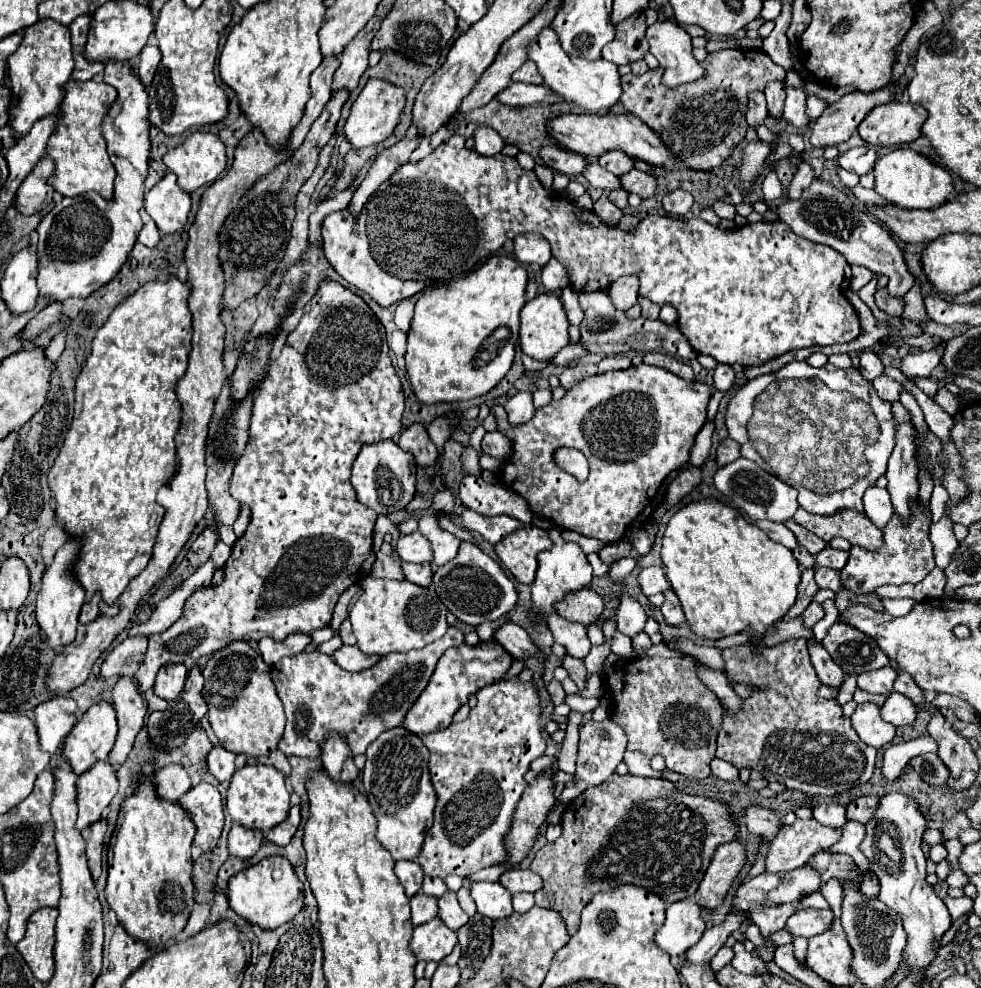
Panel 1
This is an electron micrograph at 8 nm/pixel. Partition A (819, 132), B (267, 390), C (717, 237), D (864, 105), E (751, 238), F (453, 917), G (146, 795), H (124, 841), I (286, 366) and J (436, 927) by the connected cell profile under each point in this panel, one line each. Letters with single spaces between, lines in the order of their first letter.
A D
B I
C E
F
G H
J

